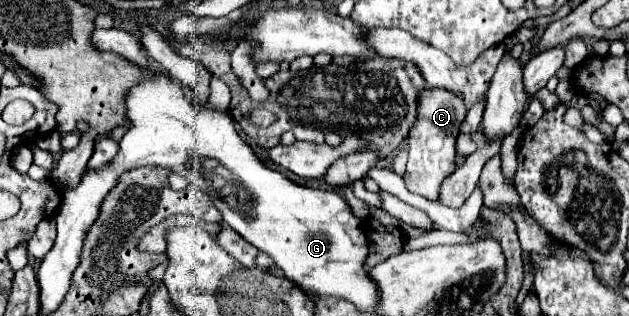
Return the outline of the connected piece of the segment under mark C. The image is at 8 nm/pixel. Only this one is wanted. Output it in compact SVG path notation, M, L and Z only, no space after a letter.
M421 89L421 97L417 103L417 121L413 123L413 129L409 129L409 161L407 169L403 173L405 187L411 193L417 193L429 201L439 199L441 181L449 177L449 173L455 171L455 141L459 131L463 129L463 121L467 115L467 107L457 97L457 93L449 93L447 89Z

